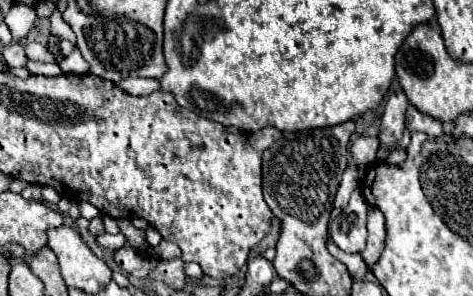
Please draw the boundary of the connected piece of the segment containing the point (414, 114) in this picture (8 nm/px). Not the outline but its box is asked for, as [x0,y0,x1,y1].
[405,106,443,136]

